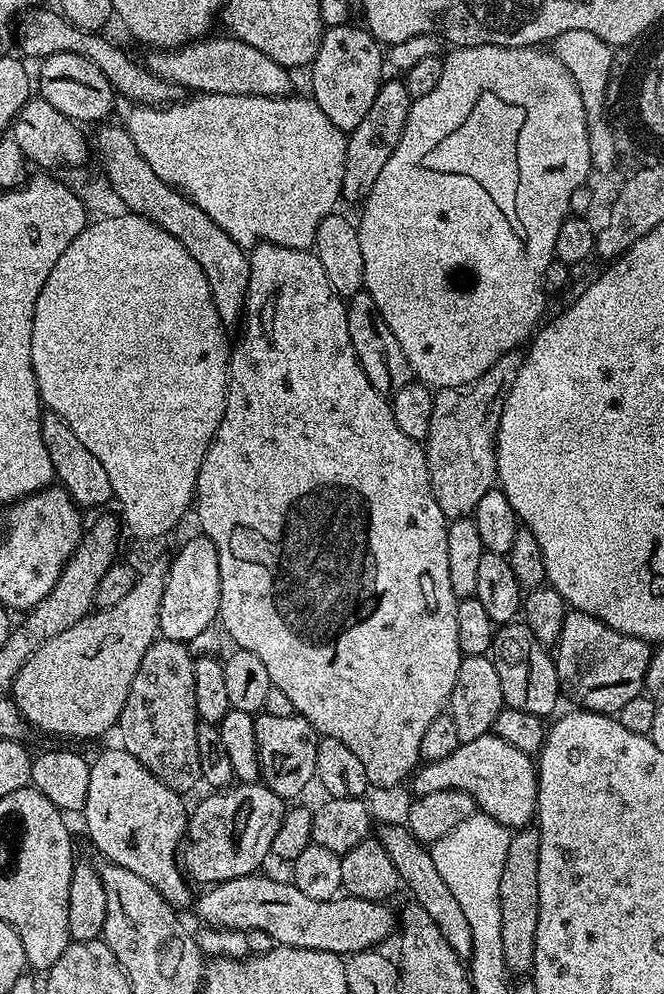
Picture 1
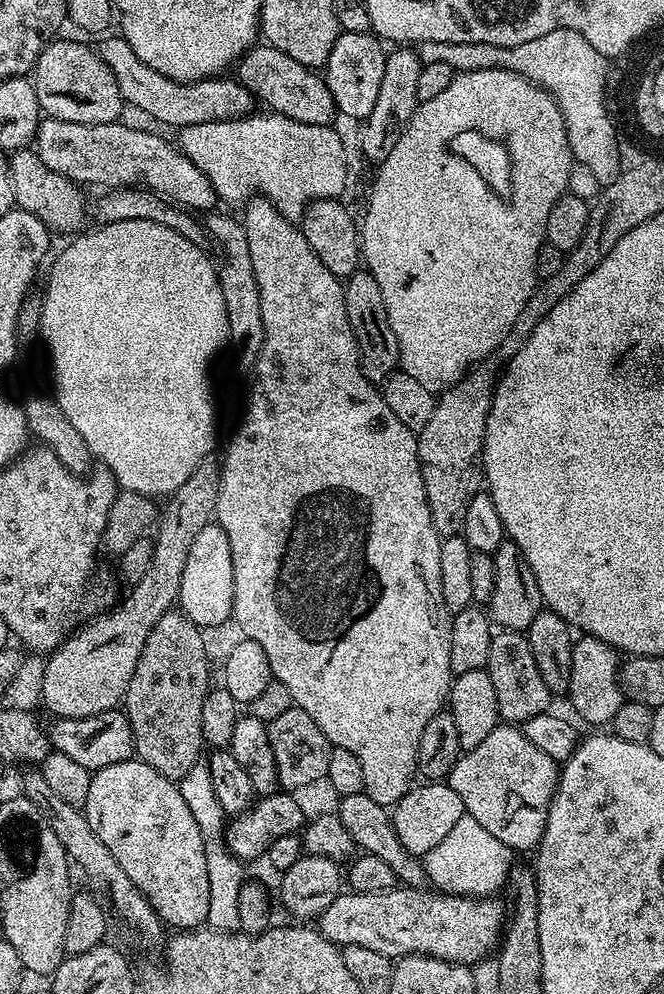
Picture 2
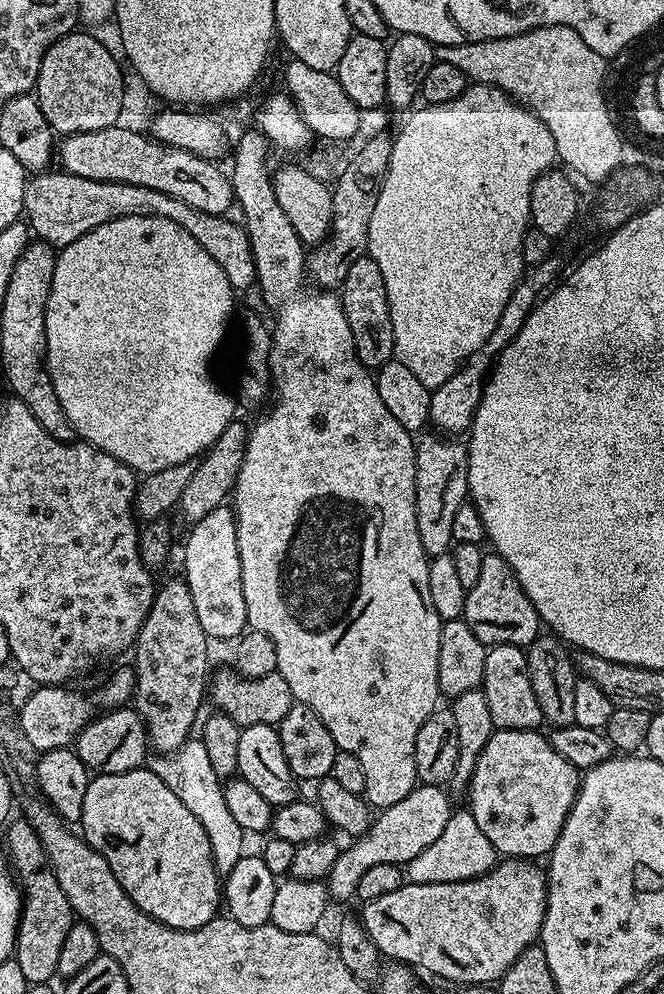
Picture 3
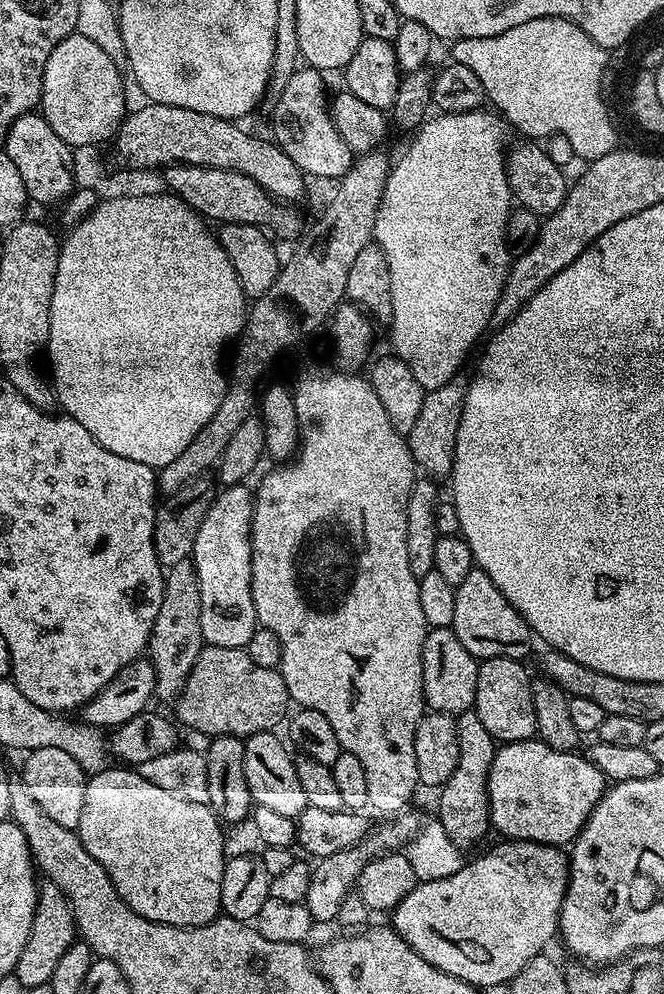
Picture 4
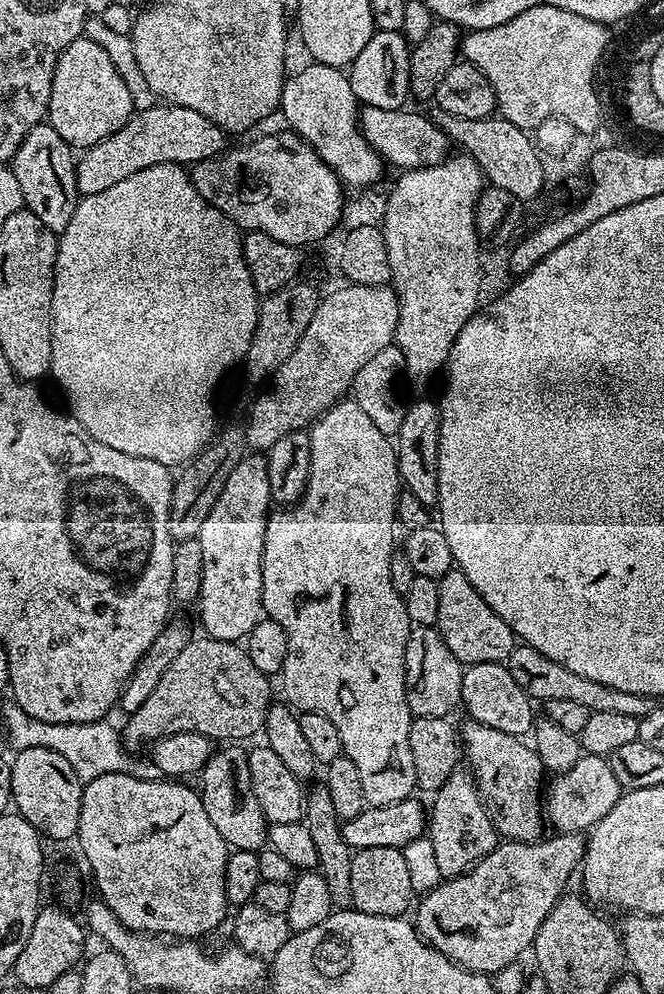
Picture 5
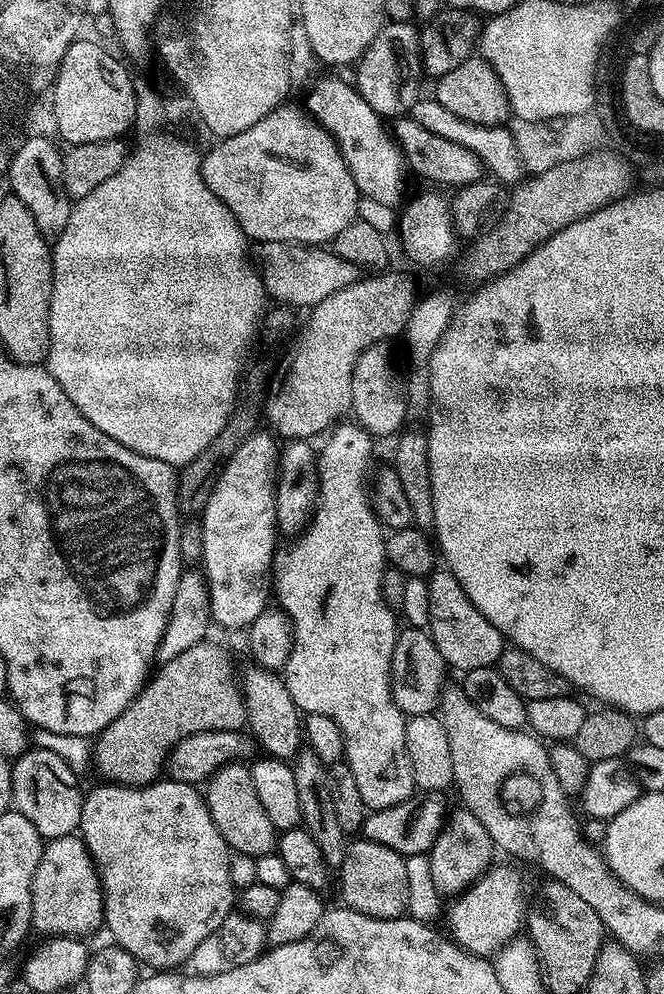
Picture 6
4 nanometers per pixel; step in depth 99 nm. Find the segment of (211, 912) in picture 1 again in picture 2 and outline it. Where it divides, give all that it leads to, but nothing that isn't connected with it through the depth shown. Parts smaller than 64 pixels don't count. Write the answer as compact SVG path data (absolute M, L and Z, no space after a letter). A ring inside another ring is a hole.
M397 886L378 894L345 891L318 918L318 931L337 946L366 946L389 958L433 956L455 964L475 966L497 951L506 927L506 904L496 896L449 896L439 890Z

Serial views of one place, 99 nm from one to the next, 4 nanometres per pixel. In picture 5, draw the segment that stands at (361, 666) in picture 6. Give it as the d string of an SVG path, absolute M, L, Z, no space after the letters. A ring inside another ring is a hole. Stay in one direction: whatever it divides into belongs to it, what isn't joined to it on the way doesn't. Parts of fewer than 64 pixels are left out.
M342 398L330 411L325 412L319 420L315 421L310 428L310 470L308 485L305 487L304 495L300 497L296 503L291 506L281 507L280 512L273 511L268 517L268 525L266 526L266 538L264 539L264 549L262 550L262 602L267 619L278 622L278 626L282 626L288 635L288 653L286 654L286 662L284 663L284 671L282 679L284 679L284 696L293 709L300 712L317 712L318 714L326 714L326 718L330 718L330 722L334 722L334 726L338 729L338 738L342 738L342 746L344 747L343 755L350 758L350 762L354 762L358 775L362 778L362 794L364 795L365 805L377 808L378 806L390 806L394 802L402 802L409 799L417 791L416 775L414 774L414 758L410 755L410 726L413 722L412 711L408 705L408 691L406 690L406 674L404 673L404 659L406 658L406 644L413 630L413 623L410 615L407 613L405 597L398 590L394 590L394 582L390 576L392 566L392 558L398 552L398 540L396 544L396 528L398 529L398 521L396 519L396 503L402 491L402 483L399 474L399 462L397 460L397 449L394 447L393 441L383 432L378 430L378 426L374 424L370 418L370 414L355 398Z

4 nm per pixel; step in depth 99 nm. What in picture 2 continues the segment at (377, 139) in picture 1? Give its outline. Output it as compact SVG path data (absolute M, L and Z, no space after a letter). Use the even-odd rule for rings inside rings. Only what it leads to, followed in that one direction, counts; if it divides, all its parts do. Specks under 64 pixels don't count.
M396 46L386 55L386 71L382 73L382 87L374 101L374 110L367 120L363 121L360 132L360 152L368 160L379 162L394 150L398 138L406 130L410 118L418 107L418 74L421 70L418 54L411 47Z

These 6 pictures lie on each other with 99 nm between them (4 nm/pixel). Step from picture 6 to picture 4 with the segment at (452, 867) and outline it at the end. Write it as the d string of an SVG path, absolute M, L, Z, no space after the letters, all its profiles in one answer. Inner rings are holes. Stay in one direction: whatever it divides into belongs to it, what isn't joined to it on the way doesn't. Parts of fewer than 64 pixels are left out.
M475 710L459 713L456 716L458 730L458 766L454 766L454 774L438 789L440 795L440 813L438 819L442 830L462 850L468 850L471 844L476 844L487 832L490 832L488 818L488 775L492 759L498 744L492 739L490 730L482 726Z

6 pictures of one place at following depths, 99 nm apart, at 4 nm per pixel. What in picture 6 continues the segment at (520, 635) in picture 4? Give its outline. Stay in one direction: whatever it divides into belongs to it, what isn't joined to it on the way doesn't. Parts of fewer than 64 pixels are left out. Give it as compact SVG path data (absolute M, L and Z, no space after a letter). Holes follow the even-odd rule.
M436 570L427 577L429 588L429 620L426 631L431 636L438 654L442 654L449 669L457 668L460 674L479 668L499 665L500 655L505 650L504 635L493 624L486 622L476 606L466 598L466 592L447 570Z

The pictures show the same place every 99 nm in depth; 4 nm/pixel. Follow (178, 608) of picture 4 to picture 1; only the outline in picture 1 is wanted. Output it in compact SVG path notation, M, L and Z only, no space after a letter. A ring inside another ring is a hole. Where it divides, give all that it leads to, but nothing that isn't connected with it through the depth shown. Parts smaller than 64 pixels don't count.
M158 638L146 650L134 682L126 694L126 706L118 721L119 743L154 778L158 778L170 790L187 794L195 784L201 783L198 762L198 726L201 721L196 715L194 702L194 652L183 640Z

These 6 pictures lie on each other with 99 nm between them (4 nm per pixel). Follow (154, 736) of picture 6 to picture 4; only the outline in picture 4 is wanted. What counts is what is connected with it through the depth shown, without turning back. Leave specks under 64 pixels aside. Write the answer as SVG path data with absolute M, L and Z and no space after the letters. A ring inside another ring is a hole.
M207 645L198 654L194 670L174 701L175 719L181 725L201 732L204 738L238 736L247 738L259 732L279 729L289 715L290 697L282 674L275 668L258 666L243 648Z

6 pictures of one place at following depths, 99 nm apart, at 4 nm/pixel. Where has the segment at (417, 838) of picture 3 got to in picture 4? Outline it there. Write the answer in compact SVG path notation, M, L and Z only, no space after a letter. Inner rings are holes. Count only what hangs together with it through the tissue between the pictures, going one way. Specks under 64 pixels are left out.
M413 810L395 813L385 828L369 831L361 844L350 846L346 850L338 850L329 856L321 856L311 865L312 877L310 888L306 890L304 905L310 910L313 921L317 925L332 924L336 919L342 898L356 886L356 878L362 874L362 866L366 866L374 858L384 856L388 852L399 852L418 834L422 817Z

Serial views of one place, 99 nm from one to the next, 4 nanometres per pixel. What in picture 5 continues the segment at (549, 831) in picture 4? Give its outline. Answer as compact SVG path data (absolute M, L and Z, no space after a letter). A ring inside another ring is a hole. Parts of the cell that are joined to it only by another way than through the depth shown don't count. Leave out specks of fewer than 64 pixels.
M582 755L570 770L553 775L546 788L546 816L557 833L587 833L620 801L622 789L614 770L602 756Z

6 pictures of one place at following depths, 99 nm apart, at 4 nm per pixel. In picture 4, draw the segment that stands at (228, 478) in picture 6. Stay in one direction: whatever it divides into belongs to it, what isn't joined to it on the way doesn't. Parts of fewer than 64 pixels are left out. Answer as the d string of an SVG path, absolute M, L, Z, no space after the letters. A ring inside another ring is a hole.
M247 483L229 484L217 491L190 557L202 590L202 634L205 645L247 649L258 627L252 601L252 501L254 492Z

